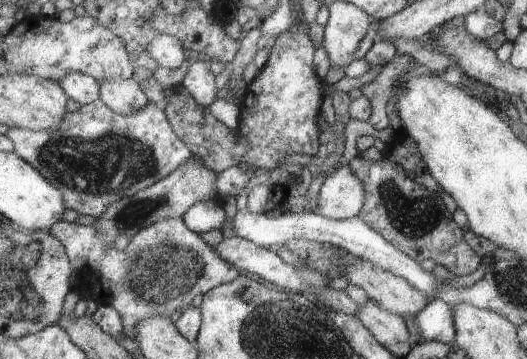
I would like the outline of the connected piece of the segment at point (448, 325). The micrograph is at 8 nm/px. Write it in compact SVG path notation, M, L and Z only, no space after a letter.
M434 299L416 317L417 330L423 337L423 343L455 343L457 331L450 304Z

